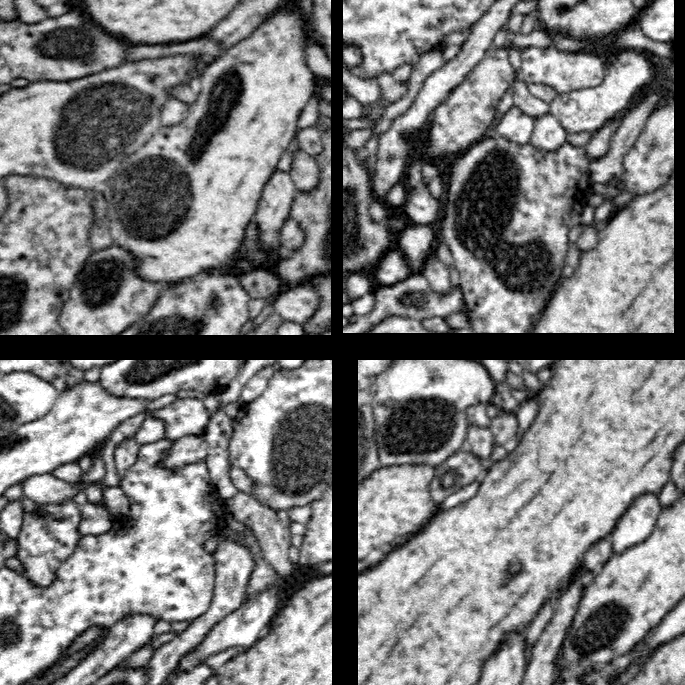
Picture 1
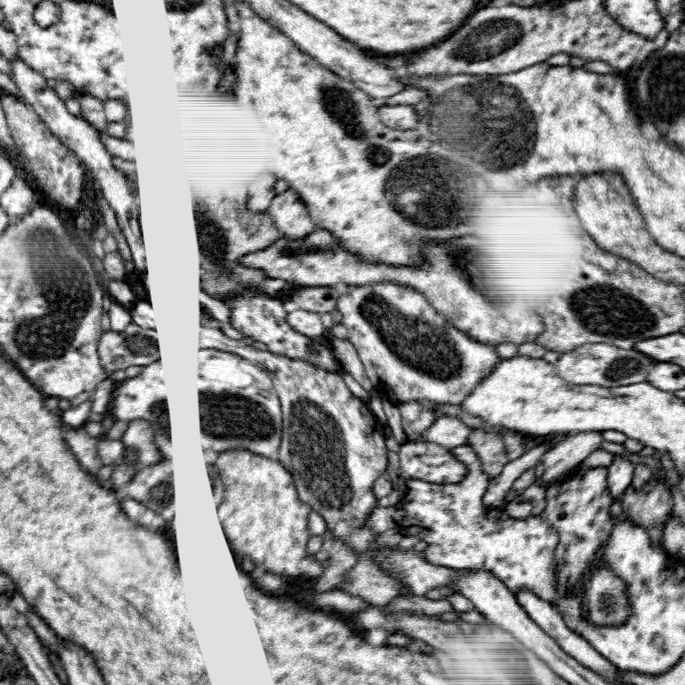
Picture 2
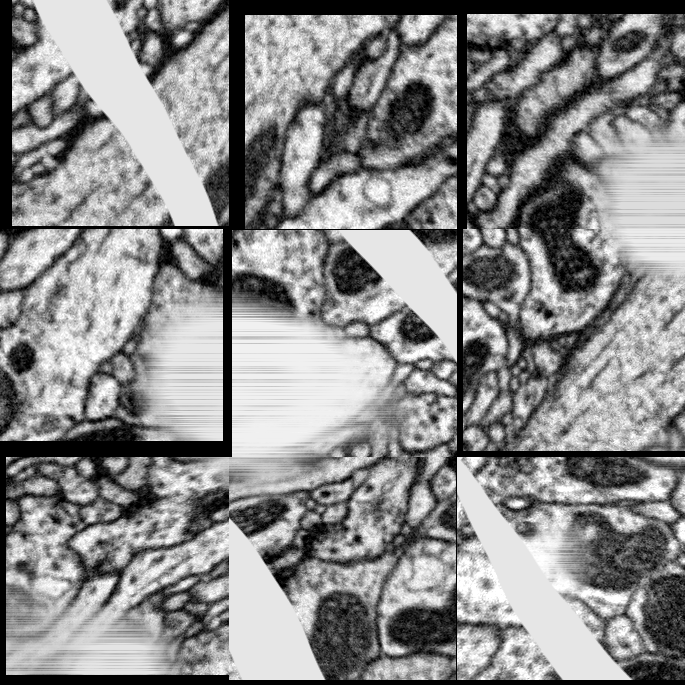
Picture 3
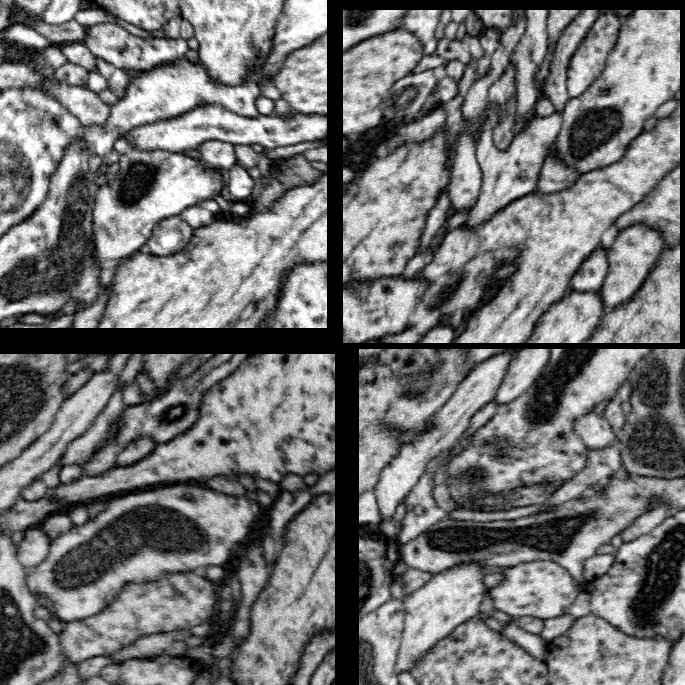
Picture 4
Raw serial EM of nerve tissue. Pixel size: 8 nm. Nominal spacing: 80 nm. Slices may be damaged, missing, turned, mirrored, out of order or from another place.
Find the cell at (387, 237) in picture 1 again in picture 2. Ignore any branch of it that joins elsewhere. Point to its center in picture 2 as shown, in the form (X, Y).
(211, 197)

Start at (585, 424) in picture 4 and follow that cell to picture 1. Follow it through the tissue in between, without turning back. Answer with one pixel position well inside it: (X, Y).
(278, 196)

